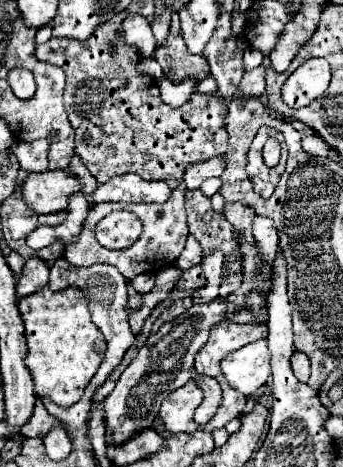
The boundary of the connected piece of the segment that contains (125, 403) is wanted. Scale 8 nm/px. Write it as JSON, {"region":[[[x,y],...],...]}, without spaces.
{"region":[[[217,297],[205,305],[193,305],[191,313],[175,319],[173,323],[165,323],[159,333],[151,335],[147,343],[139,349],[139,355],[125,369],[121,379],[117,381],[111,395],[105,399],[107,413],[107,443],[121,445],[137,431],[143,431],[153,425],[163,399],[193,379],[193,357],[205,345],[209,337],[209,329],[227,319],[227,301]]]}

